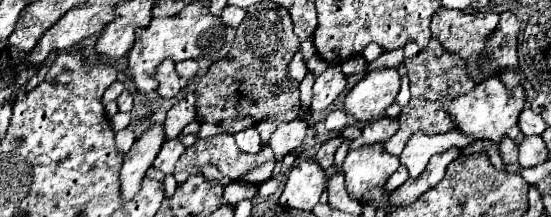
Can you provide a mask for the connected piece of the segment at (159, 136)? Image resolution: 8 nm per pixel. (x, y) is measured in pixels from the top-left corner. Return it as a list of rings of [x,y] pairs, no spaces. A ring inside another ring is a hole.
[[[153,124],[135,140],[131,150],[125,154],[125,162],[121,168],[121,192],[125,200],[131,200],[139,192],[141,180],[145,178],[147,168],[159,154],[163,142],[165,142],[163,126]]]

